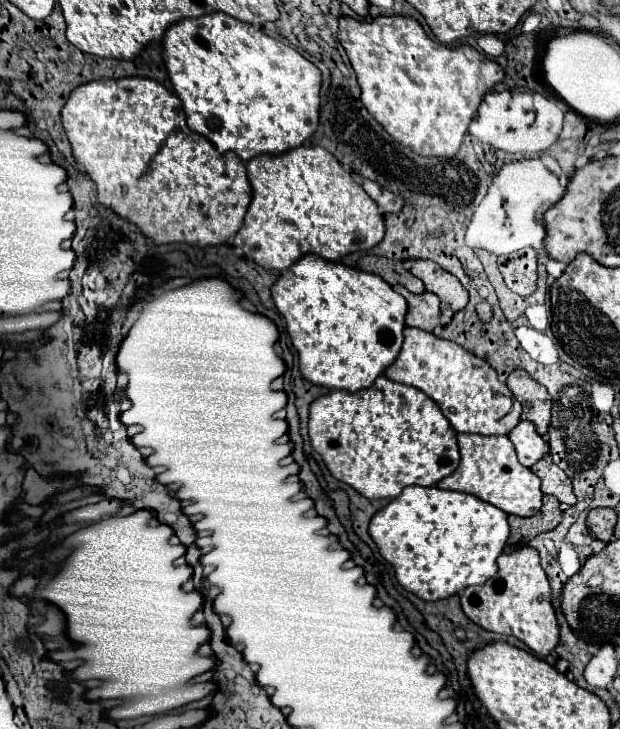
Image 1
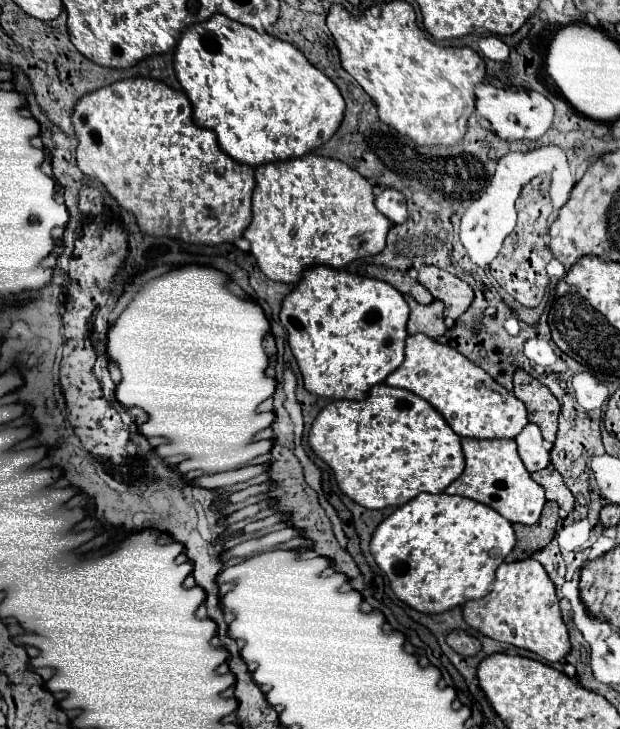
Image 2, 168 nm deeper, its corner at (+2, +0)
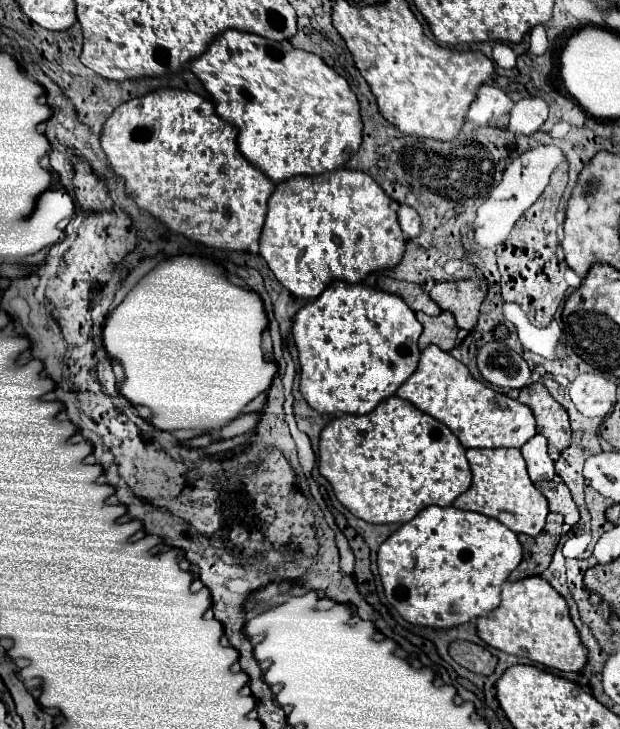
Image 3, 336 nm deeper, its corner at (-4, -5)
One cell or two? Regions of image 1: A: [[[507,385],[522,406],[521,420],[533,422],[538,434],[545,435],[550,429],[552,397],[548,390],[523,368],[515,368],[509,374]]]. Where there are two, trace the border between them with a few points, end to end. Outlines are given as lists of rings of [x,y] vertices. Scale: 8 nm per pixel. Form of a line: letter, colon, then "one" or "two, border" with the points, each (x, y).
A: one

